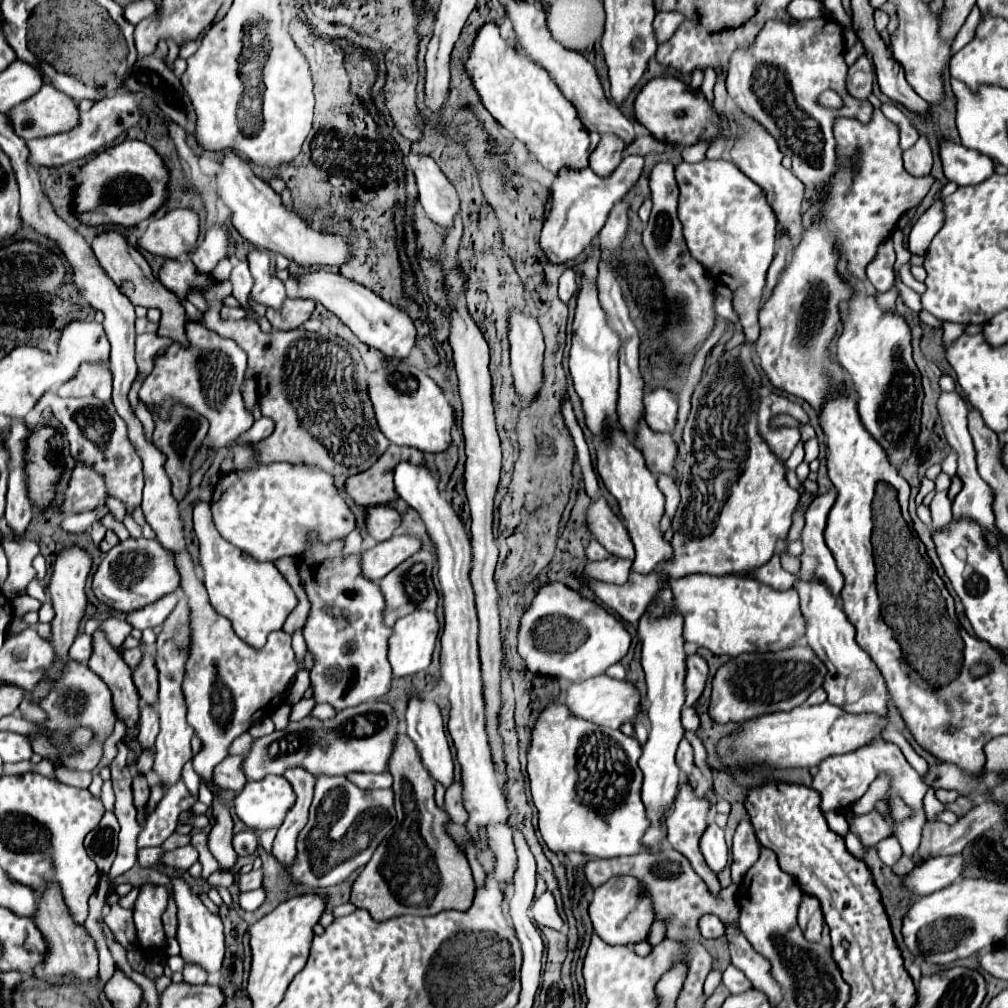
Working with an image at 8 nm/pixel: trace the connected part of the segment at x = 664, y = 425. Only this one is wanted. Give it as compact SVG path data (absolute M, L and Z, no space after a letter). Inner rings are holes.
M655 388L643 396L645 404L645 420L657 432L673 432L677 402L675 394L667 388Z

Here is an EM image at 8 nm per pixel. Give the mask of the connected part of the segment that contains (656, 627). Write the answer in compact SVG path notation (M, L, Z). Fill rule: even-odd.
M643 616L639 620L639 636L643 644L643 670L645 670L645 682L647 682L647 698L649 698L649 710L647 718L651 722L649 738L643 744L643 752L639 758L639 768L643 772L643 790L641 800L647 810L647 818L651 826L647 828L641 844L647 850L661 850L663 842L667 838L667 828L663 824L663 818L673 808L677 790L679 790L679 768L675 764L675 750L679 740L683 738L681 728L681 708L685 704L685 650L681 640L681 620L677 616L669 616L669 620L649 620L649 616Z

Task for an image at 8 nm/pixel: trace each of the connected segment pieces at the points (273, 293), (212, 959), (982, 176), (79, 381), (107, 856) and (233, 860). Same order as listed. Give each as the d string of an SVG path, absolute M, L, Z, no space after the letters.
M255 248L249 252L249 268L255 280L253 298L265 306L281 308L285 300L285 284L275 276L275 258L269 250Z
M173 878L173 890L175 890L175 902L177 902L177 918L179 918L179 928L177 928L177 942L181 946L181 956L187 964L199 964L203 970L219 972L223 966L223 956L225 956L225 936L223 936L223 922L219 916L211 914L203 902L191 892L189 884L181 878Z
M953 142L941 144L941 160L945 176L959 186L977 186L995 172L995 164L989 156Z
M85 362L79 366L77 374L57 390L57 394L73 398L97 396L99 400L111 400L111 380L113 376L105 362Z
M105 812L105 816L101 818L99 826L95 830L91 830L85 838L85 848L89 852L89 856L95 860L97 868L107 872L115 860L117 854L117 834L119 834L119 824L113 812Z
M219 788L219 798L213 800L215 824L207 834L207 846L209 852L215 856L215 860L219 862L219 872L229 872L237 864L237 852L231 846L233 820L229 816L233 796L235 796L233 792L225 792Z

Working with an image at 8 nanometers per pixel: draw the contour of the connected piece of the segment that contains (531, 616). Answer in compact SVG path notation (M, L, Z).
M563 582L541 586L519 620L517 654L523 658L527 670L563 682L581 682L603 674L627 654L629 646L631 636L615 616L593 600L579 596L577 590Z

